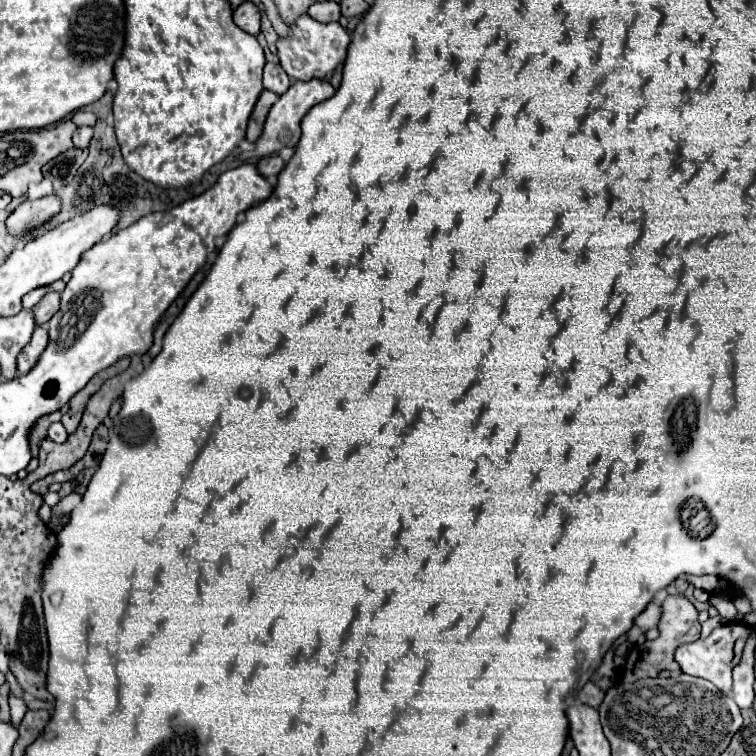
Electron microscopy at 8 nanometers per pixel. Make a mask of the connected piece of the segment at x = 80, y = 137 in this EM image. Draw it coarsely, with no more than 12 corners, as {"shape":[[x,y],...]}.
{"shape":[[80,126],[72,140],[76,148],[88,148],[92,128]]}

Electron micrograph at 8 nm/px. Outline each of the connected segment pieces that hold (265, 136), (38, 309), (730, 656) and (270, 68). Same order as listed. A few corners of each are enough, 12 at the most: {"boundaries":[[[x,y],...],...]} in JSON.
{"boundaries":[[[324,80],[294,82],[270,108],[254,152],[294,148],[312,106],[332,98]],[[48,292],[32,310],[46,324],[60,304],[60,292]],[[730,624],[682,644],[676,662],[688,676],[732,686],[746,638]],[[266,62],[264,88],[282,94],[290,78],[280,64]]]}

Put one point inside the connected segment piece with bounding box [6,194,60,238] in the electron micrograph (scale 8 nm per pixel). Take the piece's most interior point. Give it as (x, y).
(30, 214)

